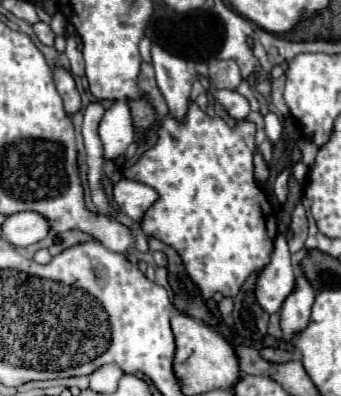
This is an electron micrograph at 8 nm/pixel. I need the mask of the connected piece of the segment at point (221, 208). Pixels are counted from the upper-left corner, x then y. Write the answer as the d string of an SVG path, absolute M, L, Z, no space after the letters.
M191 102L185 122L177 122L175 118L167 116L161 122L157 144L145 150L137 164L125 172L127 178L149 184L159 192L159 200L145 212L141 228L147 236L157 238L179 252L187 274L199 286L205 298L213 298L215 292L235 296L251 272L269 264L273 252L277 222L265 194L253 180L253 152L253 122L241 120L235 128L229 128L221 118L207 116L195 102Z

